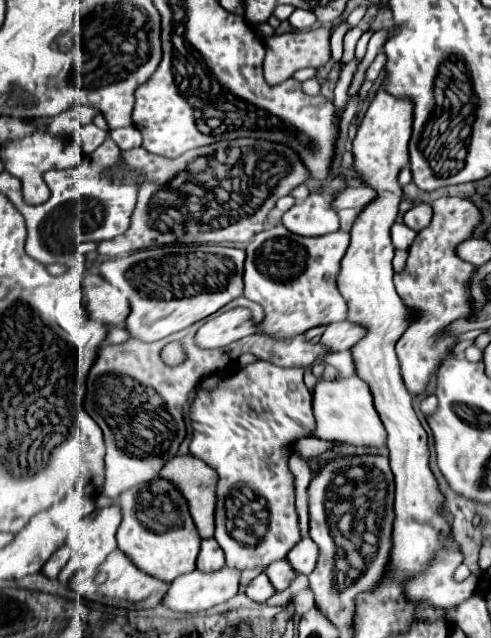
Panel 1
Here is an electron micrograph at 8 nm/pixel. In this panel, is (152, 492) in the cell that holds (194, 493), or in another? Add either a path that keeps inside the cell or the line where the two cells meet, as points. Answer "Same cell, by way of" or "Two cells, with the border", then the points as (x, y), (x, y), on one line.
Two cells, with the border (160, 476), (164, 480), (172, 481), (172, 484), (175, 484), (185, 496), (192, 520), (195, 522), (202, 538)

